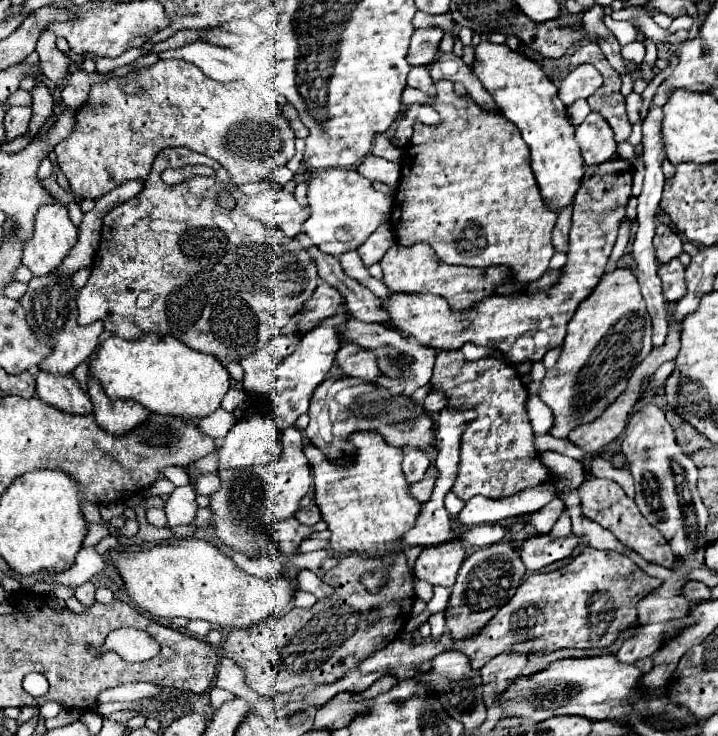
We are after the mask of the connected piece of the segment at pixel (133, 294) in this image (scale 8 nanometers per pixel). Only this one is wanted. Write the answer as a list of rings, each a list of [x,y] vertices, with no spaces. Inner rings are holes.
[[[182,147],[162,149],[152,165],[152,173],[144,181],[142,193],[118,205],[102,221],[102,239],[94,269],[78,293],[78,323],[90,325],[102,319],[108,331],[124,339],[138,339],[142,333],[174,335],[188,347],[210,353],[222,363],[246,357],[264,347],[312,295],[318,285],[318,275],[306,273],[302,293],[270,293],[270,289],[266,289],[266,269],[270,269],[270,241],[274,241],[276,229],[268,229],[264,223],[250,219],[242,205],[244,195],[214,159]],[[186,165],[206,165],[214,175],[194,177],[178,185],[162,183],[160,173],[164,169]],[[224,191],[236,199],[234,209],[218,205],[218,195]]]

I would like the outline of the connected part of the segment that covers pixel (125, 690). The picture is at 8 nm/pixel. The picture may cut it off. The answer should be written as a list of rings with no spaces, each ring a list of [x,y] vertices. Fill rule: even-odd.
[[[130,683],[130,685],[120,685],[116,689],[106,689],[98,695],[98,703],[108,703],[108,701],[134,701],[134,699],[144,699],[144,697],[156,697],[164,691],[162,685],[156,683]]]

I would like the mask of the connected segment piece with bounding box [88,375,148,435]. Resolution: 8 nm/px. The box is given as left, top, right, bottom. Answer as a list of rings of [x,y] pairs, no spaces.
[[[88,375],[88,395],[94,405],[96,423],[112,435],[128,433],[148,417],[148,409],[136,401],[130,399],[112,401],[110,397],[106,397],[102,385],[92,375]]]

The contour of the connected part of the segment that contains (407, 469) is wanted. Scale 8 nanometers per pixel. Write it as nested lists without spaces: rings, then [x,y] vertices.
[[[408,449],[404,453],[404,461],[402,461],[402,471],[406,475],[406,481],[408,483],[420,481],[428,469],[428,461],[430,459],[422,449]]]

